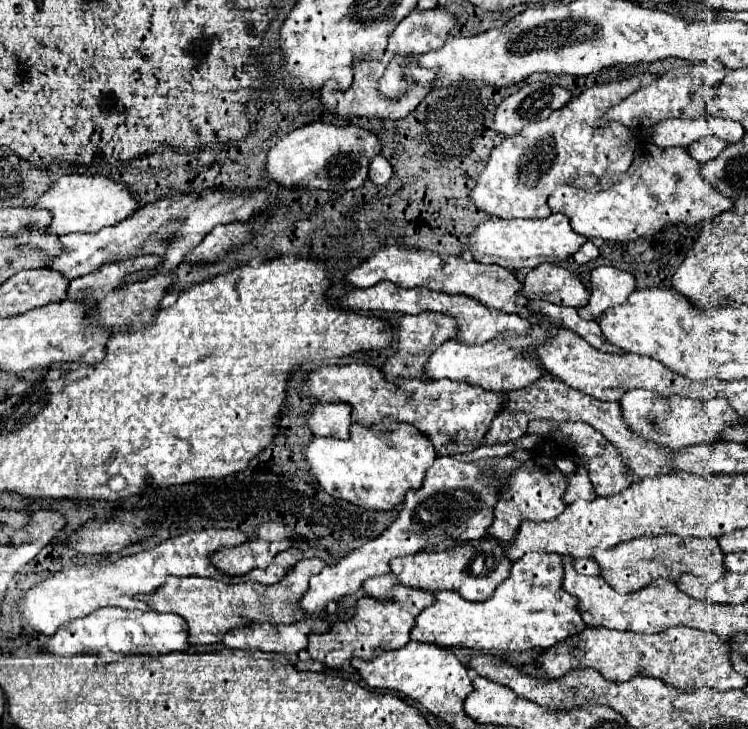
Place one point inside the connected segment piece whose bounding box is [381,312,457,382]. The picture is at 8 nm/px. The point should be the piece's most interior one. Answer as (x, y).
(420, 335)

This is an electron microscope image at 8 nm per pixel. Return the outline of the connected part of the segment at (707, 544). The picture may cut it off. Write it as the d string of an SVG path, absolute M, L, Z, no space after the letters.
M645 536L625 544L619 544L609 550L597 548L593 552L593 560L601 566L601 574L617 592L637 592L659 578L667 578L677 582L681 574L707 576L713 568L721 566L721 576L727 572L723 564L723 552L717 540L701 540L701 538L681 538L681 536Z

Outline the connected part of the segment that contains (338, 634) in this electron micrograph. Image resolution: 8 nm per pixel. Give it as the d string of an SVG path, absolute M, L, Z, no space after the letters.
M397 584L389 594L387 600L375 600L373 596L363 596L357 602L355 614L345 620L337 622L329 632L325 634L311 634L307 652L313 660L325 664L327 668L347 668L351 658L361 660L373 660L375 650L397 650L409 642L409 632L415 624L415 618L419 612L427 606L431 606L435 598L429 592L409 588L403 584Z

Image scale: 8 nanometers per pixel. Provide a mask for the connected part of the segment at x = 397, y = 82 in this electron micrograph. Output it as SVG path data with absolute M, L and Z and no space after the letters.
M399 58L393 60L393 64L389 64L385 76L381 78L379 88L389 98L397 98L397 96L401 96L401 92L405 92L409 88L409 80L405 80L405 76L403 76L403 68L399 64Z

